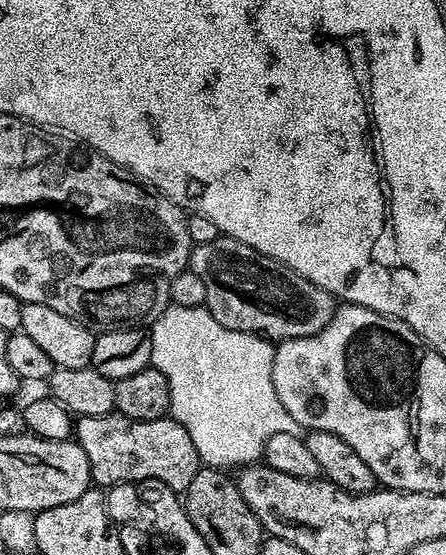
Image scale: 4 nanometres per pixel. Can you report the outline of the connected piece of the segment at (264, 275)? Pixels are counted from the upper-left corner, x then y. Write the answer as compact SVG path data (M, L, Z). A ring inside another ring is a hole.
M221 235L210 243L193 245L188 264L206 287L204 305L208 313L222 327L255 333L273 343L302 339L322 331L338 308L337 298L331 293L233 237Z

